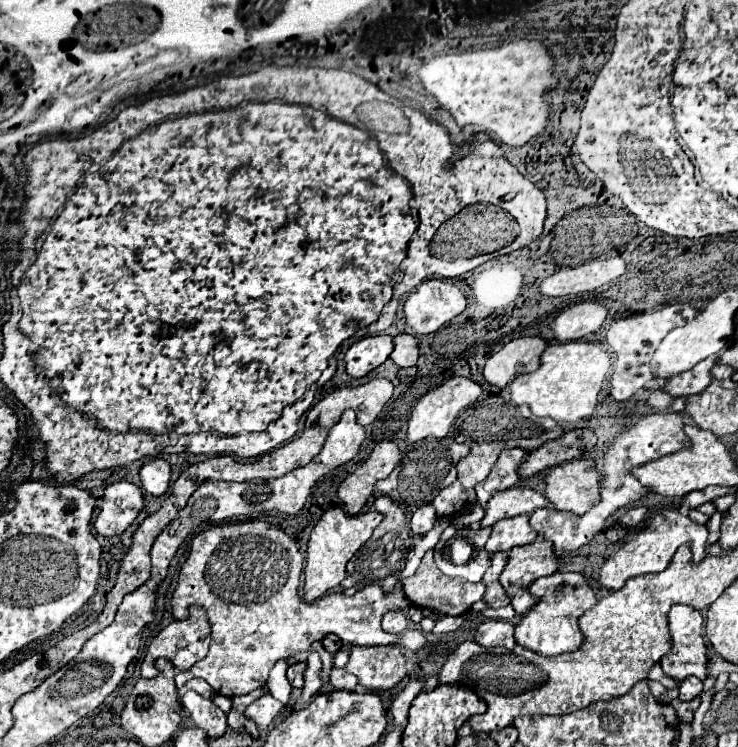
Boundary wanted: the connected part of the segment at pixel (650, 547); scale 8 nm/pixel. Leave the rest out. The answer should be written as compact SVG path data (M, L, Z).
M661 510L651 524L647 524L633 540L621 544L619 552L615 552L601 568L599 572L599 582L603 588L607 590L619 590L623 588L623 584L639 574L655 574L655 572L663 572L675 550L681 544L691 544L691 552L693 552L693 562L701 562L707 554L705 554L705 546L707 546L707 528L701 524L695 524L693 520L689 520L683 512L679 510Z

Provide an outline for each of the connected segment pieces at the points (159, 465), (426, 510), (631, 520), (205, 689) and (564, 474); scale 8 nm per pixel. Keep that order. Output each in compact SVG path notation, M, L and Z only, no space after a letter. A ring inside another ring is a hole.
M153 458L149 462L145 462L141 466L141 484L143 484L143 490L151 496L161 496L165 494L167 486L169 486L169 476L171 476L171 468L165 460L161 458Z
M421 506L413 516L411 516L411 532L425 536L433 524L435 524L437 516L435 516L435 508L433 506Z
M645 506L629 508L629 510L619 518L619 522L625 524L625 526L637 526L637 524L645 518L645 514L647 514L647 508L645 508Z
M191 678L191 680L187 682L187 688L199 692L203 698L213 698L213 694L215 694L213 688L211 688L203 678Z
M581 458L555 466L545 478L545 496L557 510L585 514L599 502L601 478L593 460Z

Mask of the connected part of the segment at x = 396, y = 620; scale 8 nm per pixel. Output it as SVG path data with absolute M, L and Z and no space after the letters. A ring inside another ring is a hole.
M391 610L383 616L383 630L391 632L391 634L399 634L403 630L407 630L409 620L405 618L405 614L401 610Z

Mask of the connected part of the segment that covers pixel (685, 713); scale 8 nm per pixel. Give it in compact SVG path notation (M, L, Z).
M699 696L695 700L691 700L691 702L683 702L679 698L671 702L671 706L675 708L675 712L677 712L677 716L679 716L681 722L691 722L693 720L693 712L699 708L699 704L701 704Z

